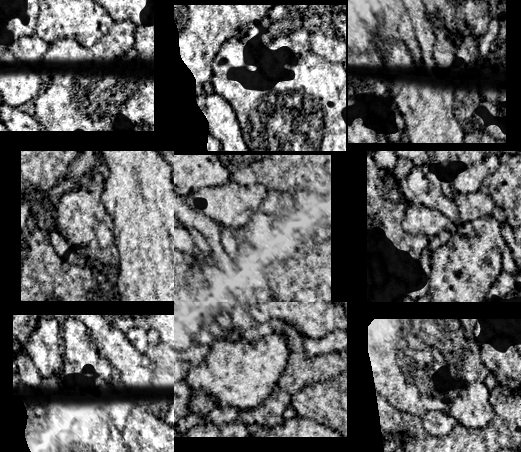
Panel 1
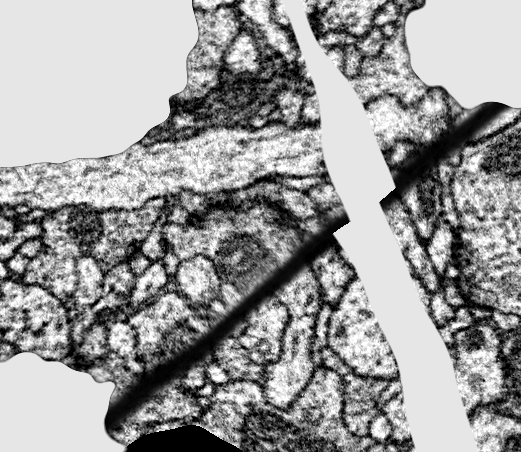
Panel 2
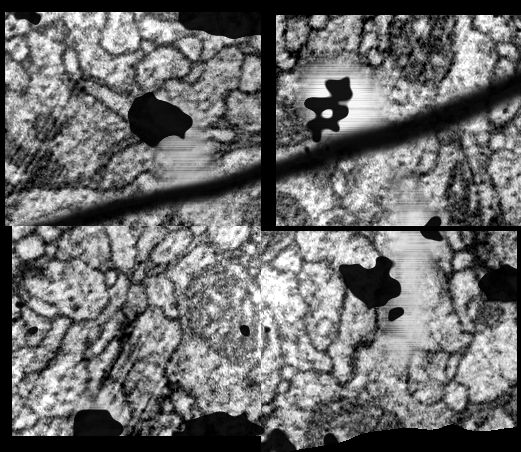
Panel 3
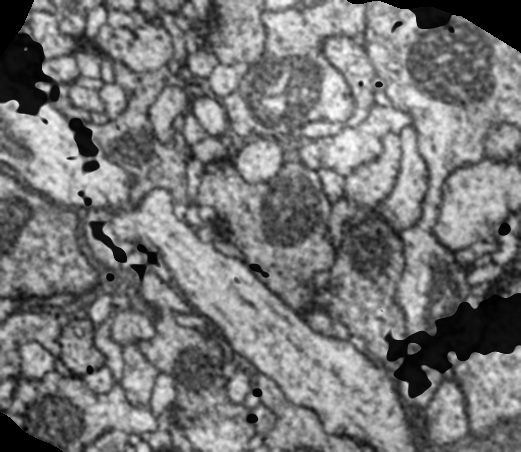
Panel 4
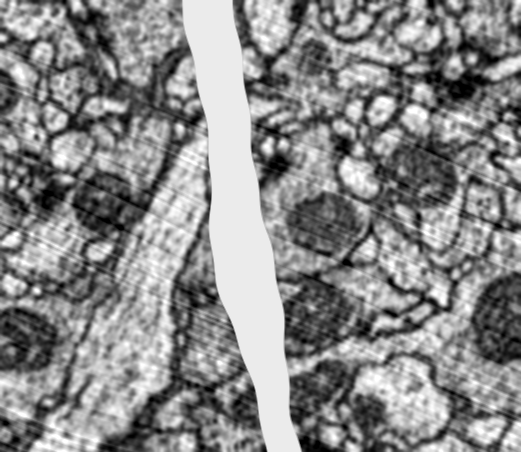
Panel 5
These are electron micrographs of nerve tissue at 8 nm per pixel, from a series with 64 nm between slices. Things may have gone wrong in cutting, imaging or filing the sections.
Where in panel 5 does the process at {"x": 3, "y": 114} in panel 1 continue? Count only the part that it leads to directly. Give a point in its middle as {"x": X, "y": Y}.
{"x": 383, "y": 108}

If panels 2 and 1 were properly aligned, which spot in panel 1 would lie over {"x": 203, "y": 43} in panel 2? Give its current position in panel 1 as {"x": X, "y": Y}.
{"x": 166, "y": 451}

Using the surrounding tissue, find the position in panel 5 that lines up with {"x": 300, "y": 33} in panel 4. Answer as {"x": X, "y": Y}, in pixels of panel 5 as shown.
{"x": 481, "y": 170}

